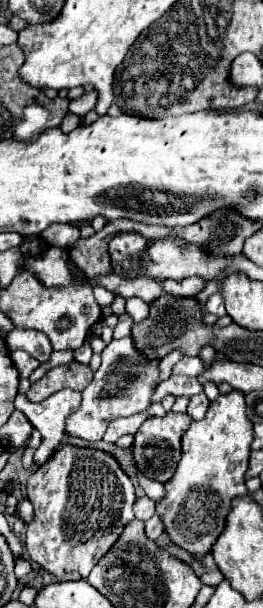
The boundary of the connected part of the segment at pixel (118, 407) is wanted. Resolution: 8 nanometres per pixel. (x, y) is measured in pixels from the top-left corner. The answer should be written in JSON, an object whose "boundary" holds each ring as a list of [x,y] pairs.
{"boundary":[[[132,336],[112,340],[102,352],[102,366],[94,374],[94,380],[82,390],[82,406],[70,416],[66,432],[86,440],[100,440],[110,420],[146,410],[160,382],[160,358],[150,360],[136,348]]]}

